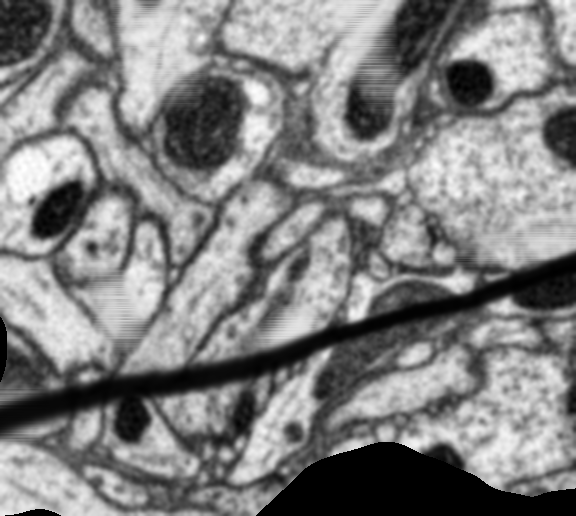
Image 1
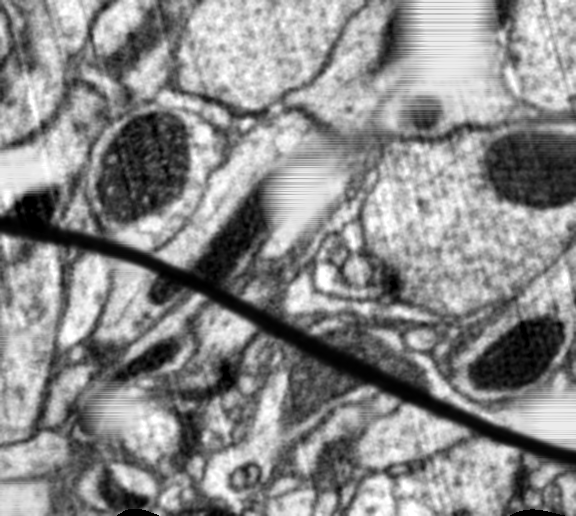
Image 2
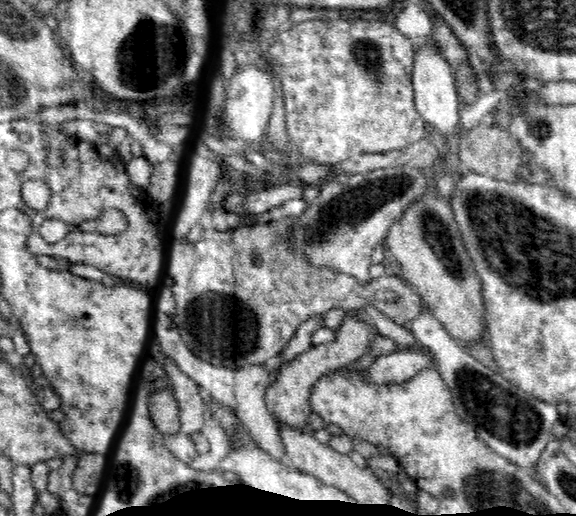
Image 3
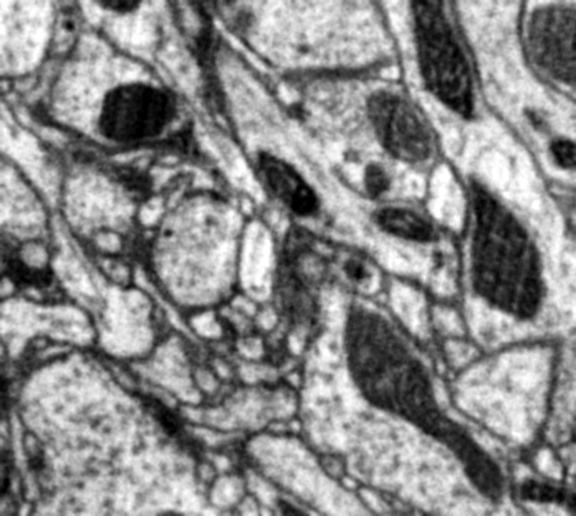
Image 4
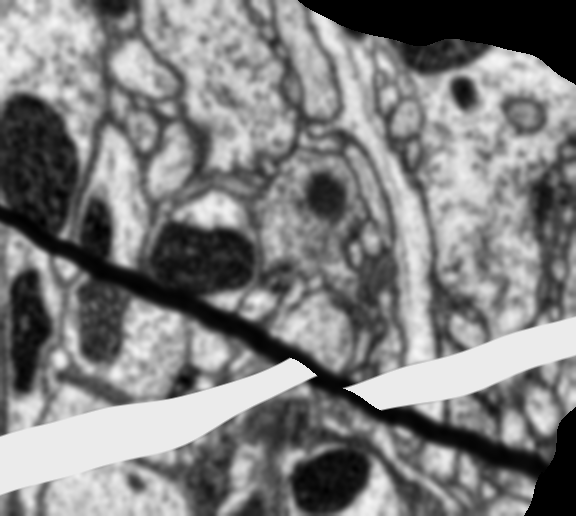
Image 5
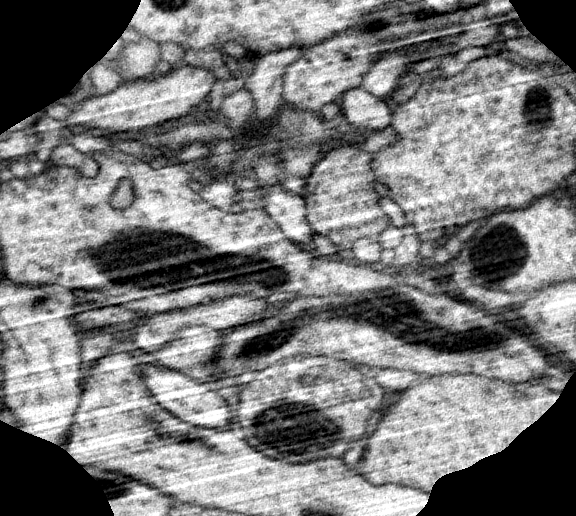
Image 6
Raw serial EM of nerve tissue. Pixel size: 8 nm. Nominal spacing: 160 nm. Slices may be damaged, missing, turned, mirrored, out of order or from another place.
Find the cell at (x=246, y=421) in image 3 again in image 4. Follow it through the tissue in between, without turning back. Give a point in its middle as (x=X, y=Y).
(x=169, y=367)

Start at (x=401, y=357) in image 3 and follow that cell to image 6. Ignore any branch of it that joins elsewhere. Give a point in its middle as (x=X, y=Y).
(x=41, y=358)

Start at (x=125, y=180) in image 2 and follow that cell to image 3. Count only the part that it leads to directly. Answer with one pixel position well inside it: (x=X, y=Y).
(x=351, y=89)

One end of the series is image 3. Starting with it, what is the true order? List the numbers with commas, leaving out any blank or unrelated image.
3, 5, 4, 6, 1, 2

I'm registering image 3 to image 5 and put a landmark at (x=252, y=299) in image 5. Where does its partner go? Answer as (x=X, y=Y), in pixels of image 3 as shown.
(x=253, y=220)

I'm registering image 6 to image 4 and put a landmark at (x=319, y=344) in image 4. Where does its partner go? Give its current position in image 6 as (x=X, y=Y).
(x=205, y=220)

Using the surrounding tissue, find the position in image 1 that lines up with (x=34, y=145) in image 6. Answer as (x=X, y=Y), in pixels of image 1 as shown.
(x=242, y=471)

